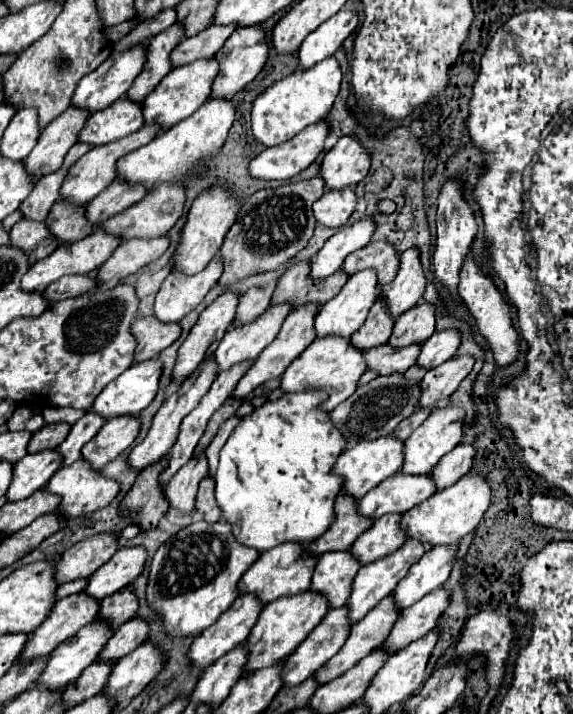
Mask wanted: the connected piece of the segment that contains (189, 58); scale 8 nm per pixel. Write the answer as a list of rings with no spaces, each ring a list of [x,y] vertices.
[[[208,26],[202,30],[202,34],[196,34],[194,38],[184,38],[172,52],[172,64],[184,66],[200,58],[212,58],[224,42],[230,38],[230,34],[236,30],[236,26]]]

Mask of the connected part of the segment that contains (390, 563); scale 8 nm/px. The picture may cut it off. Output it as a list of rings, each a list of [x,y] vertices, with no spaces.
[[[406,540],[394,554],[388,554],[386,558],[380,558],[378,562],[370,562],[370,566],[362,566],[360,572],[354,578],[354,586],[352,586],[352,594],[348,600],[348,608],[350,608],[350,620],[358,622],[362,620],[364,614],[368,614],[384,596],[388,596],[398,582],[408,574],[410,566],[414,562],[418,562],[424,556],[426,548],[422,546],[422,542],[414,542],[414,540]]]

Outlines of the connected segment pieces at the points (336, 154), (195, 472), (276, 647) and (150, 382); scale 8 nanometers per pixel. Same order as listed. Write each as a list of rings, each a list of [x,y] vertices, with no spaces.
[[[342,136],[336,146],[326,152],[320,176],[326,186],[340,190],[344,186],[354,186],[366,178],[370,170],[370,152],[352,136]]]
[[[206,452],[190,458],[186,466],[182,466],[174,478],[164,486],[164,494],[170,502],[170,508],[176,508],[180,512],[194,510],[194,498],[200,480],[208,476],[208,458]]]
[[[304,590],[302,594],[294,594],[294,598],[280,598],[278,602],[270,602],[270,606],[264,606],[256,626],[252,628],[246,640],[246,648],[250,652],[246,670],[272,666],[290,652],[294,652],[306,640],[306,636],[320,624],[326,612],[326,598],[322,598],[322,594],[314,594],[314,590]]]
[[[160,360],[136,362],[98,394],[92,410],[102,414],[104,418],[140,414],[154,400],[160,376]]]

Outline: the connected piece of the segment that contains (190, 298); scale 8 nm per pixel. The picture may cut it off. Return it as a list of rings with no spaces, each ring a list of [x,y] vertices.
[[[216,254],[208,266],[196,274],[188,276],[178,270],[172,270],[162,282],[160,292],[156,294],[154,314],[162,322],[180,322],[188,312],[192,312],[208,290],[218,282],[222,274],[222,256]]]

